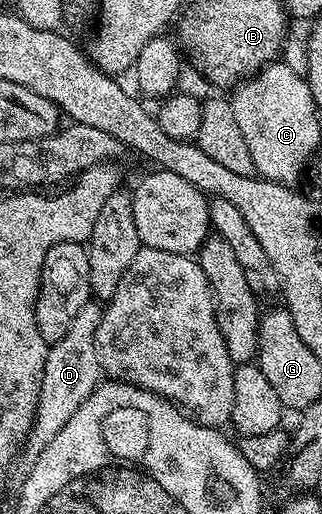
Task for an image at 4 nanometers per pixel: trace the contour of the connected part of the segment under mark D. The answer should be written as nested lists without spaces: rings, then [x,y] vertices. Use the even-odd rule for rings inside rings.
[[[90,300],[74,316],[74,324],[70,324],[70,332],[62,336],[62,340],[51,343],[46,356],[46,368],[42,372],[42,384],[38,392],[38,408],[36,409],[36,419],[30,428],[27,438],[24,440],[24,449],[18,458],[18,466],[24,472],[32,469],[32,465],[38,460],[38,456],[66,428],[66,420],[82,408],[82,404],[91,396],[96,387],[101,385],[102,371],[98,352],[96,351],[96,333],[100,323],[102,306],[99,301]]]

